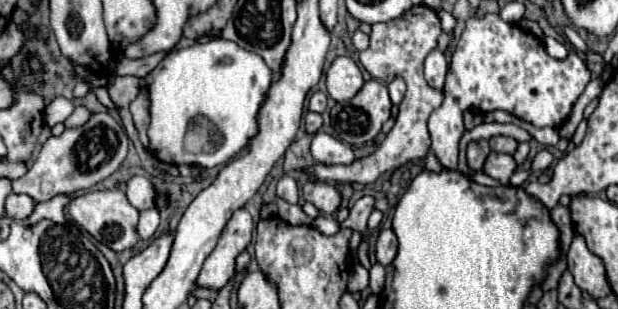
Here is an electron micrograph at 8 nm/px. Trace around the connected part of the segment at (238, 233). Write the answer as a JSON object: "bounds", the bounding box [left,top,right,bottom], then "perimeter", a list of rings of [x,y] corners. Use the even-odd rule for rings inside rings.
{"bounds":[197,209,253,291],"perimeter":[[[237,209],[225,225],[215,251],[205,259],[197,277],[199,287],[219,291],[235,275],[235,257],[249,245],[253,233],[253,219],[247,209]]]}

